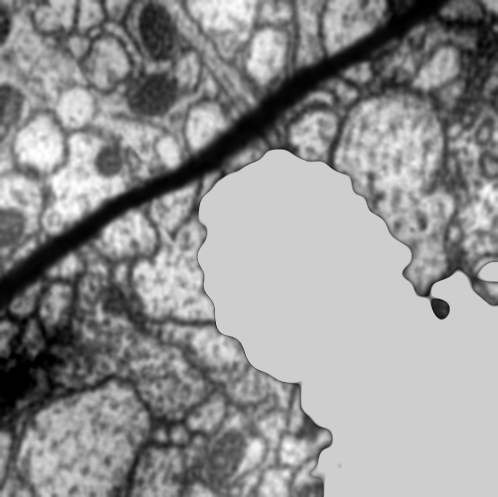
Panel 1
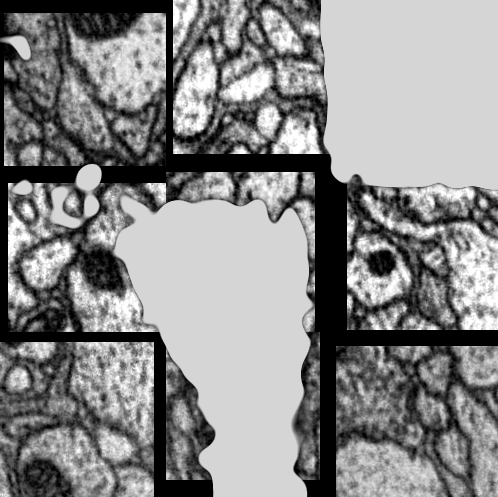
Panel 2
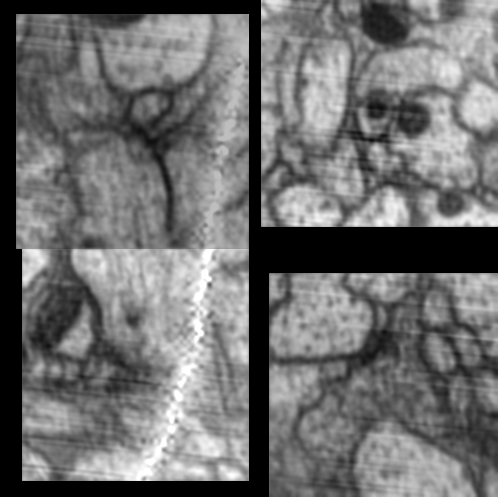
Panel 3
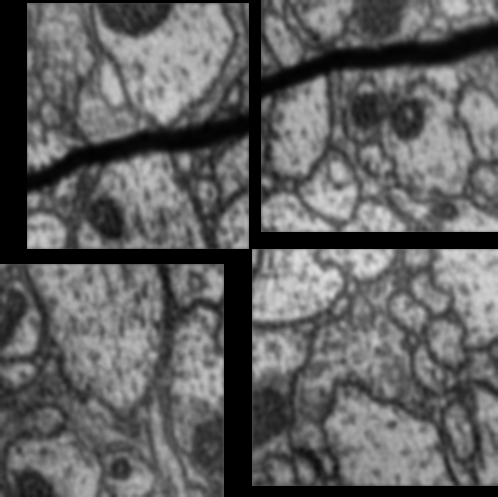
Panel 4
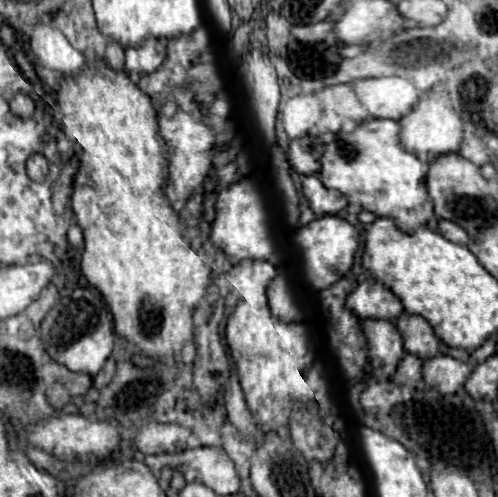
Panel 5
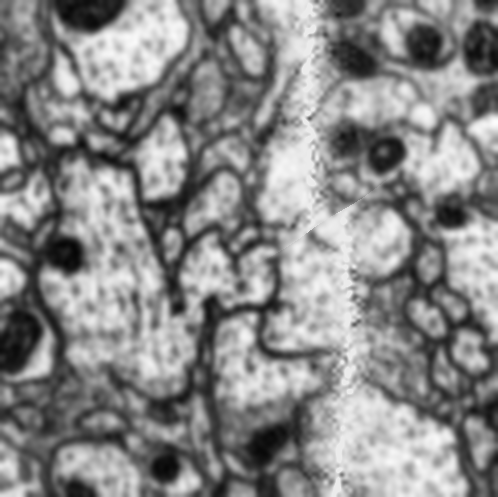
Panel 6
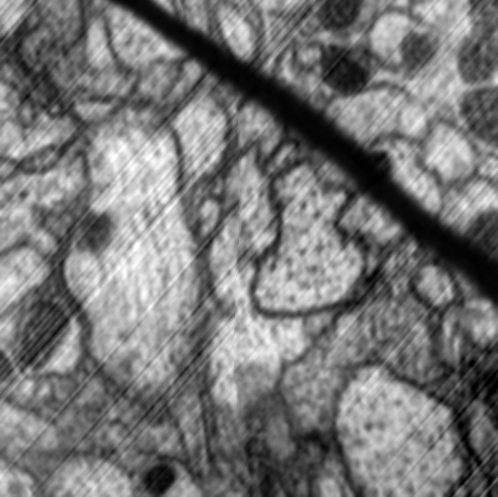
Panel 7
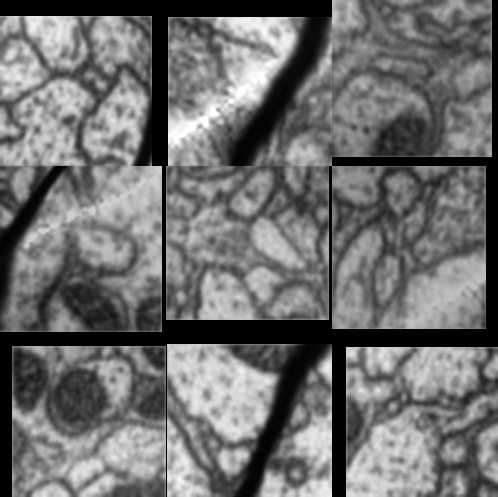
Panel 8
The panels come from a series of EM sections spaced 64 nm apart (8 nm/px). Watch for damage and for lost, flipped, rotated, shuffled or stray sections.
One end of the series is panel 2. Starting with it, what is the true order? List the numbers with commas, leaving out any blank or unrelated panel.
2, 8, 4, 6, 7, 3, 1, 5

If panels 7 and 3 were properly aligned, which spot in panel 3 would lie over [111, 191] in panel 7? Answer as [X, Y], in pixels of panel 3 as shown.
[103, 219]

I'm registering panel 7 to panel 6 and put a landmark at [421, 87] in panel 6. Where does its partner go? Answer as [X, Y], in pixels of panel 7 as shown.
[413, 97]

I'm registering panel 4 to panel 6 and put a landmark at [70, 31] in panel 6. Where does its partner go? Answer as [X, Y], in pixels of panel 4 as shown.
[115, 28]

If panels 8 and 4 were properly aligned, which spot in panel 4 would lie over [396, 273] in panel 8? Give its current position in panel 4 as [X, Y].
[444, 418]

